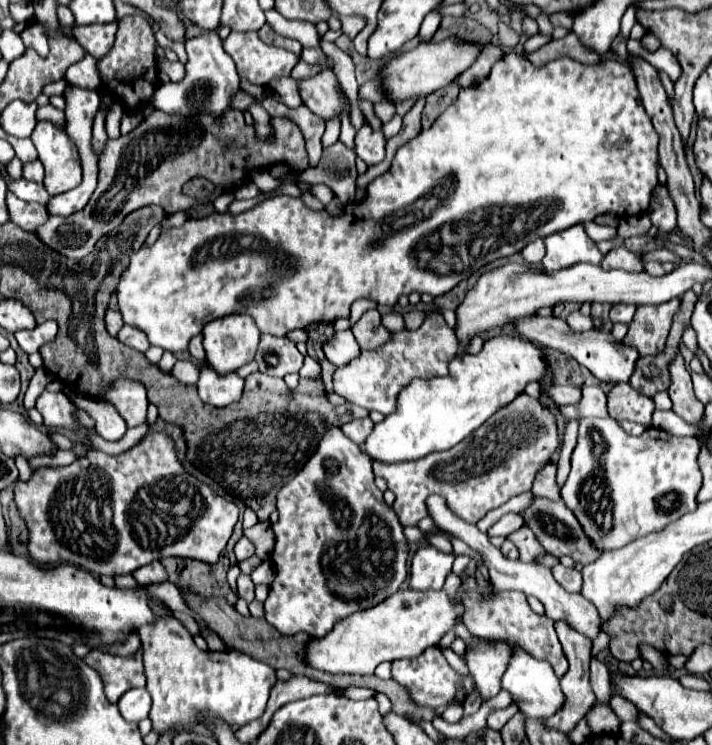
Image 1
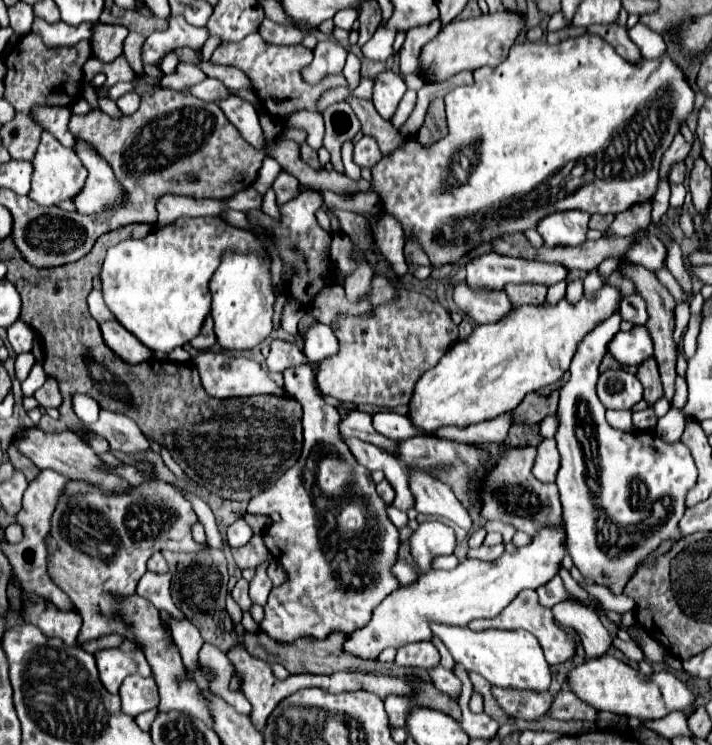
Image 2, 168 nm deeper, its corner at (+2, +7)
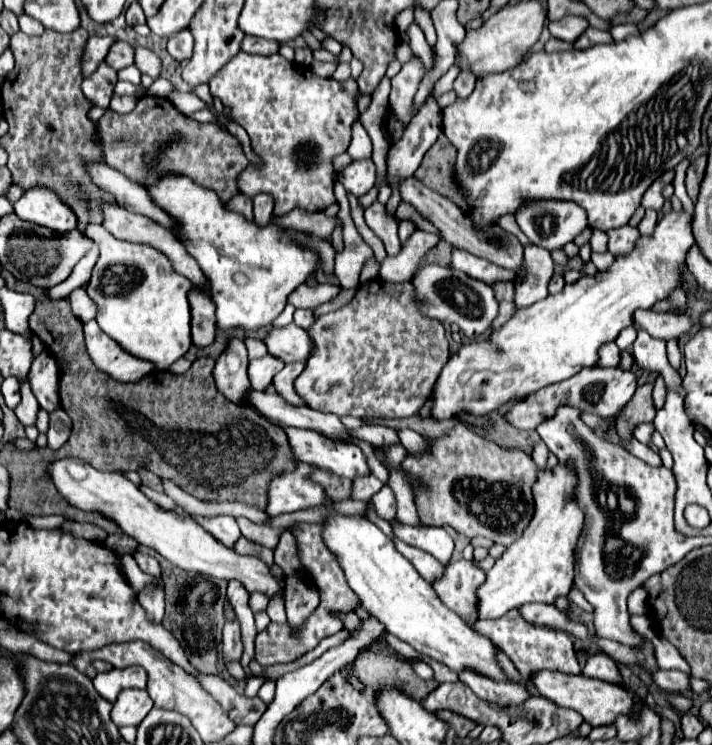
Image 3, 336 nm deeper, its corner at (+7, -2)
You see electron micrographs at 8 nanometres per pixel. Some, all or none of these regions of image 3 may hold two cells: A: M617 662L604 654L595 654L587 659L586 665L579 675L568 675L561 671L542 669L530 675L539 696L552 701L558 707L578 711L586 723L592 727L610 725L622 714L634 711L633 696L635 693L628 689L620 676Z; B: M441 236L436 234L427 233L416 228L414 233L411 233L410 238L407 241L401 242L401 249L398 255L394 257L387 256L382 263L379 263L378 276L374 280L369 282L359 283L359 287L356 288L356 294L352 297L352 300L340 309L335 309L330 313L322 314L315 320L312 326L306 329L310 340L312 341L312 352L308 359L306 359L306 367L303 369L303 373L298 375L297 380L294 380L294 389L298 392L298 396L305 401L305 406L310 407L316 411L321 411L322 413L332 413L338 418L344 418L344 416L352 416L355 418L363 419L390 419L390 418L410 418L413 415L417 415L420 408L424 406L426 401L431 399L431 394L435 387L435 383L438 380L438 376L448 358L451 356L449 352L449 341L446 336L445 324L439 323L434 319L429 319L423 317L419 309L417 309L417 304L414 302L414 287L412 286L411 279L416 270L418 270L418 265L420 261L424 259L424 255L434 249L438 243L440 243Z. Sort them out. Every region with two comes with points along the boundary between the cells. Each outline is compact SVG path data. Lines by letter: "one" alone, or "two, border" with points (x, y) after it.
A: two, border (581, 674), (600, 678), (627, 688)
B: two, border (378, 276), (392, 282), (410, 281)

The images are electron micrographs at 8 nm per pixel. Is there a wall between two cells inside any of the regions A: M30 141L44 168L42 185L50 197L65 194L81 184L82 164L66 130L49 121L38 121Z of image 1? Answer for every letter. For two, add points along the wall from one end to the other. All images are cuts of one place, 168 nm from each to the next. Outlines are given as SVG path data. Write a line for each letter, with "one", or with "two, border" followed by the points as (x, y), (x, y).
A: one

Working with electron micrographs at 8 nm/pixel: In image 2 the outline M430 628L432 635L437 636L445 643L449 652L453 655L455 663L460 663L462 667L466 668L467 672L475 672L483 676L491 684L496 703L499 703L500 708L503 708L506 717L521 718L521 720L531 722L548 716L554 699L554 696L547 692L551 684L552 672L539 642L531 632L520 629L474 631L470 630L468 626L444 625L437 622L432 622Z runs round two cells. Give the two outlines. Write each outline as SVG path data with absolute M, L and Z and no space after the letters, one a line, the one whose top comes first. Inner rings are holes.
M432 622L430 624L432 635L440 638L449 652L453 655L455 663L466 668L467 672L475 672L497 688L503 689L518 689L533 692L547 692L549 690L552 678L552 672L547 659L545 659L544 652L531 632L525 630L501 630L501 629L487 629L481 631L470 630L468 626L454 626L438 624Z
M493 686L491 690L506 717L521 718L527 722L548 716L554 699L549 692L533 692L529 689L503 689Z

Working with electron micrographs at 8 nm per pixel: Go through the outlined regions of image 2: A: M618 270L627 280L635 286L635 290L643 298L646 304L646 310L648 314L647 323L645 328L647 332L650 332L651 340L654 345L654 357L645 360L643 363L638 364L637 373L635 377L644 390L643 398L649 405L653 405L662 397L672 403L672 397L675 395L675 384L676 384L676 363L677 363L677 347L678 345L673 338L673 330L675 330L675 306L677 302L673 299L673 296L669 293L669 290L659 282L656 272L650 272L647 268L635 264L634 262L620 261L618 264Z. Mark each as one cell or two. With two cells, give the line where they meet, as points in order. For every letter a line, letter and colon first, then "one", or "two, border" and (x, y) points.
A: two, border (654, 357), (660, 377), (664, 396)

